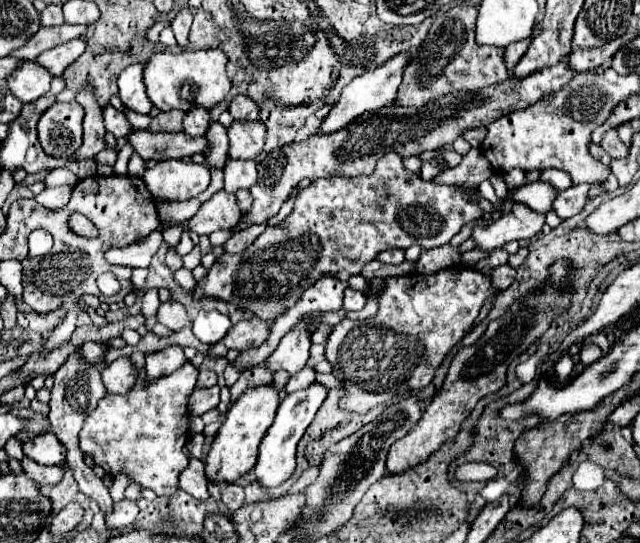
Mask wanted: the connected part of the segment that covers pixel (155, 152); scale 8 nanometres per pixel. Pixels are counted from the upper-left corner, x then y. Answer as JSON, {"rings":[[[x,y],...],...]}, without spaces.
{"rings":[[[133,131],[129,137],[133,149],[143,157],[145,167],[153,167],[159,161],[183,159],[195,153],[209,151],[205,137],[191,137],[185,131],[179,133],[153,133],[153,131]]]}

